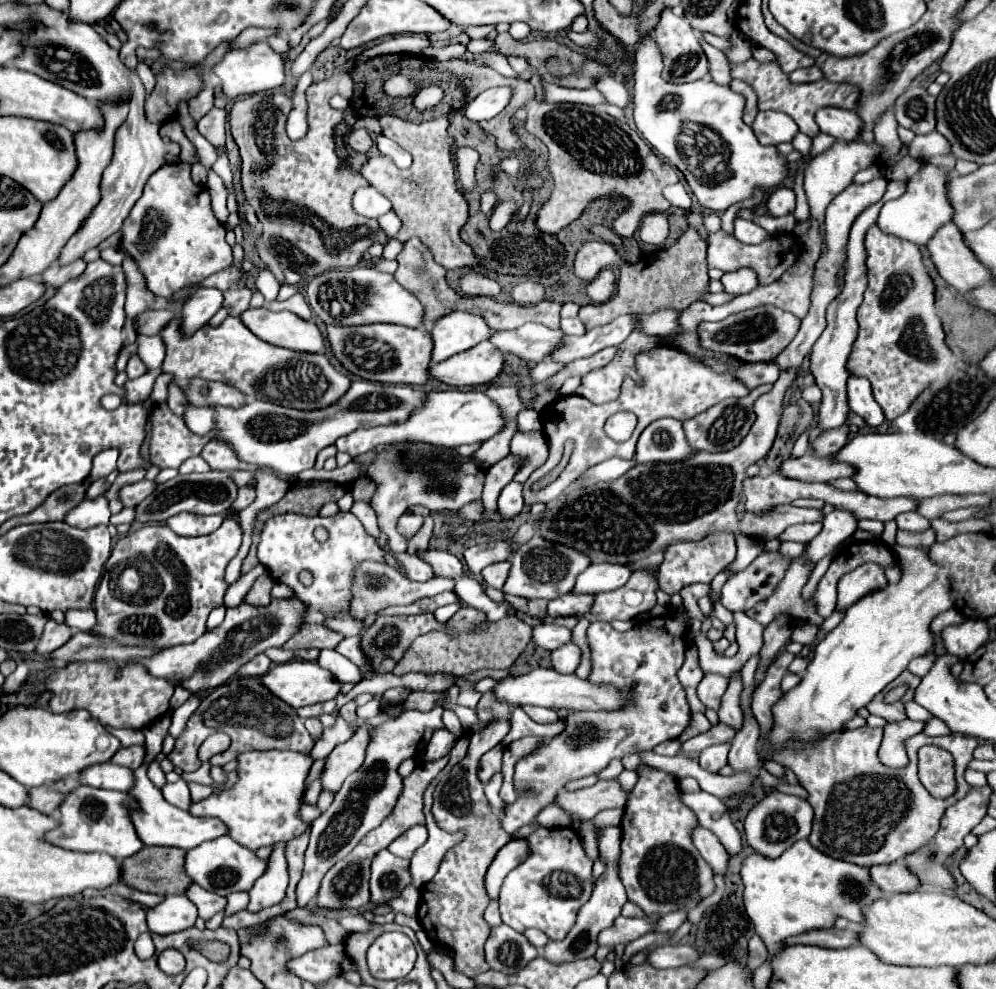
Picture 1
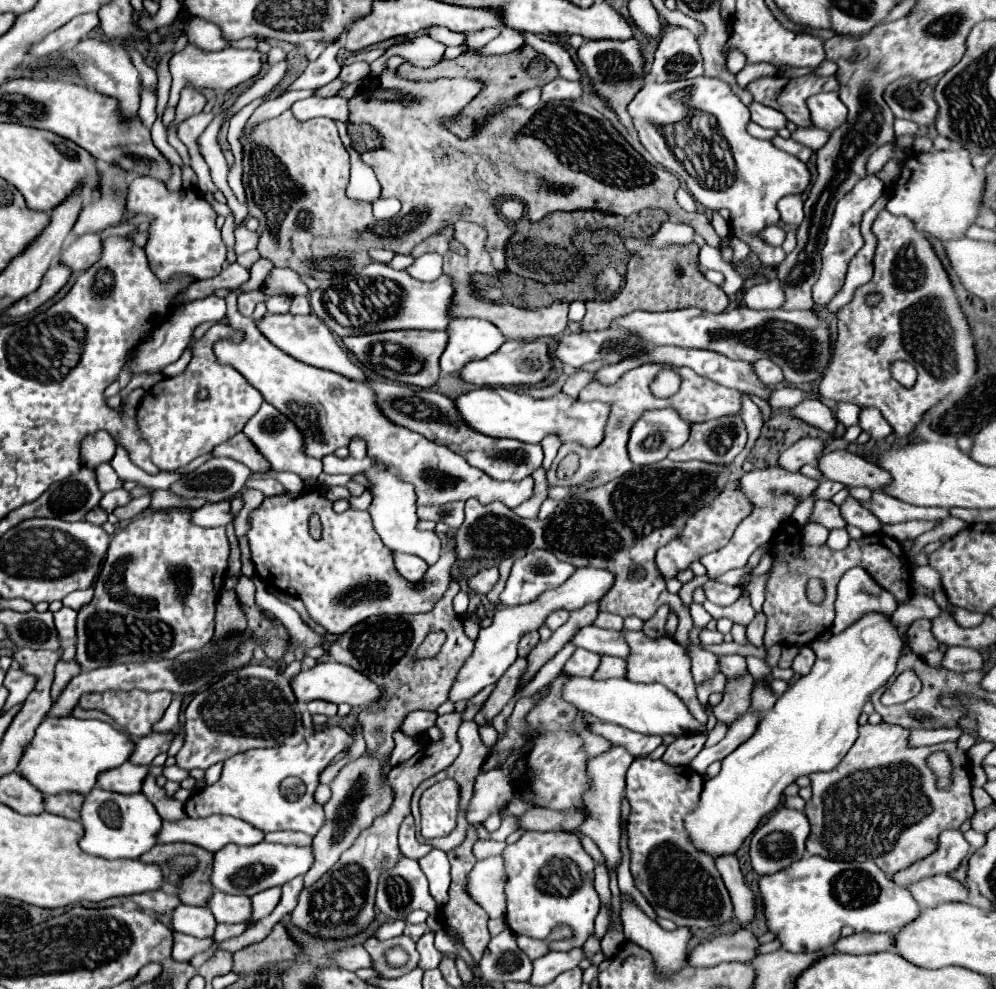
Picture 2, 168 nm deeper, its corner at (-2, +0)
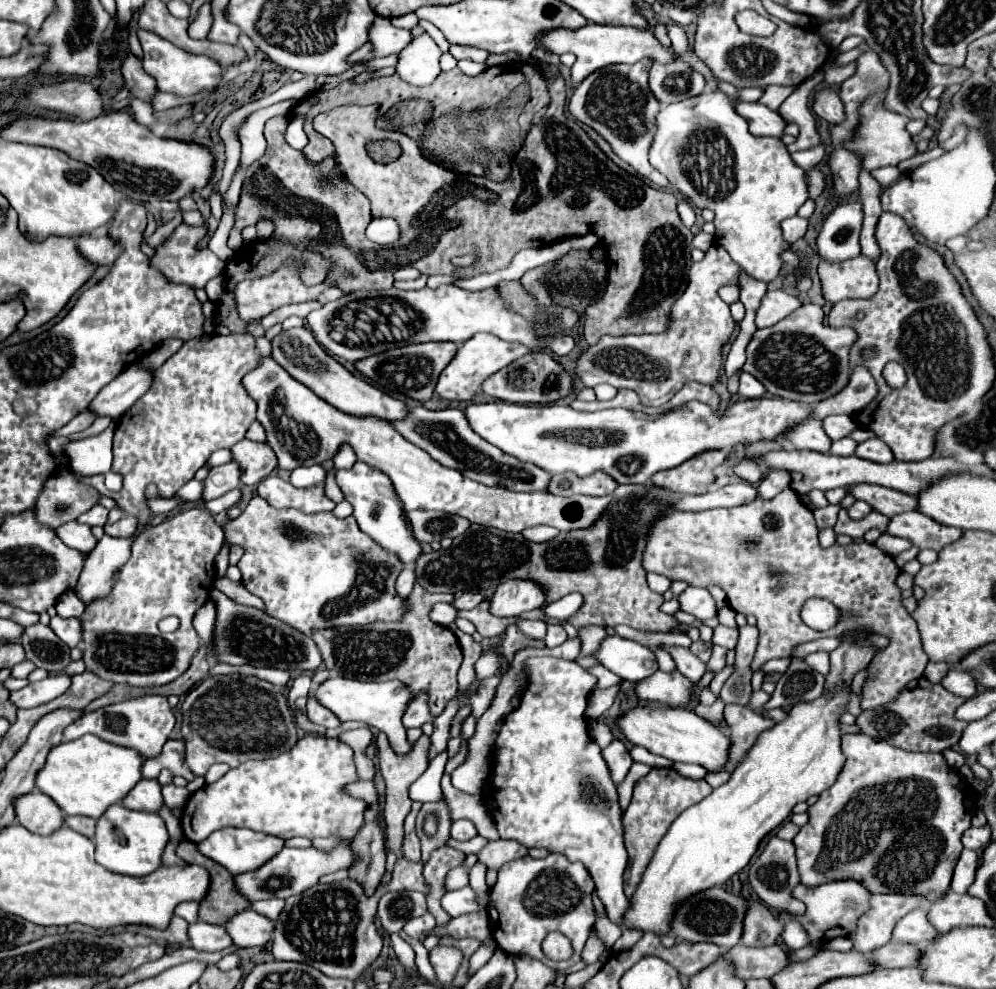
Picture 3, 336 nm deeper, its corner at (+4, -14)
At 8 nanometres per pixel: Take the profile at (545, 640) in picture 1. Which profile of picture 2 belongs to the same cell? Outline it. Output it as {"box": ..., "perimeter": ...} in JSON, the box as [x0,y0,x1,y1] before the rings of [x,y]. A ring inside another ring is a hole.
{"box":[572,626,630,658],"perimeter":[[[586,626],[574,636],[572,642],[580,648],[586,648],[586,650],[598,652],[598,654],[606,654],[606,656],[618,656],[618,658],[630,656],[628,642],[624,640],[622,632],[616,632],[616,630]]]}

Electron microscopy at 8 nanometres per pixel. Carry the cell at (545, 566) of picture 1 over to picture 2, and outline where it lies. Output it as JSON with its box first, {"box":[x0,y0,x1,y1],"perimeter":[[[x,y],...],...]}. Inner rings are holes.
{"box":[500,552,576,606],"perimeter":[[[528,552],[526,556],[514,562],[506,588],[500,594],[500,600],[504,606],[526,604],[528,600],[540,596],[540,592],[564,584],[574,570],[576,568],[572,568],[572,564],[556,560],[556,556],[552,556],[550,552]]]}

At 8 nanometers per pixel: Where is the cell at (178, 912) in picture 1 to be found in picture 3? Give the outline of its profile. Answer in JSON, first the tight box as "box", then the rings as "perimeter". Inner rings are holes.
{"box":[188,922,232,952],"perimeter":[[[194,922],[188,926],[188,938],[190,946],[198,952],[216,952],[224,950],[232,944],[230,936],[222,926],[206,924],[206,922]]]}

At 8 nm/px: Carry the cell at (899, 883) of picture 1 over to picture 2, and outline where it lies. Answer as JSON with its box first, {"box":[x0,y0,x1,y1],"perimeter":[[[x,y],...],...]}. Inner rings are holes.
{"box":[908,874,968,908],"perimeter":[[[942,874],[930,876],[928,880],[920,880],[920,884],[912,884],[908,888],[920,908],[934,908],[944,902],[968,902],[968,888],[958,880]]]}

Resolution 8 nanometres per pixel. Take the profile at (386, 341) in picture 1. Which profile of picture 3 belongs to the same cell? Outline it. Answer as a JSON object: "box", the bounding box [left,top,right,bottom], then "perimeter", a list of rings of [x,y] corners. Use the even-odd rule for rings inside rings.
{"box":[354,342,456,402],"perimeter":[[[426,342],[426,344],[410,344],[404,348],[392,348],[382,354],[374,354],[370,358],[362,358],[354,362],[356,370],[366,376],[374,386],[386,390],[386,392],[398,392],[408,398],[414,398],[418,402],[426,402],[432,398],[436,380],[444,366],[454,358],[456,354],[454,342]]]}

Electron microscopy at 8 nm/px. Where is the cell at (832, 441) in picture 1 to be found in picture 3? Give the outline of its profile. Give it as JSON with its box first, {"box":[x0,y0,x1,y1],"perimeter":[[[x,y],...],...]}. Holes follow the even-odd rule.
{"box":[758,470,792,498],"perimeter":[[[770,470],[766,474],[766,478],[760,482],[758,486],[758,494],[760,498],[774,498],[776,494],[780,494],[784,488],[788,488],[792,482],[792,474],[786,474],[786,470]]]}

